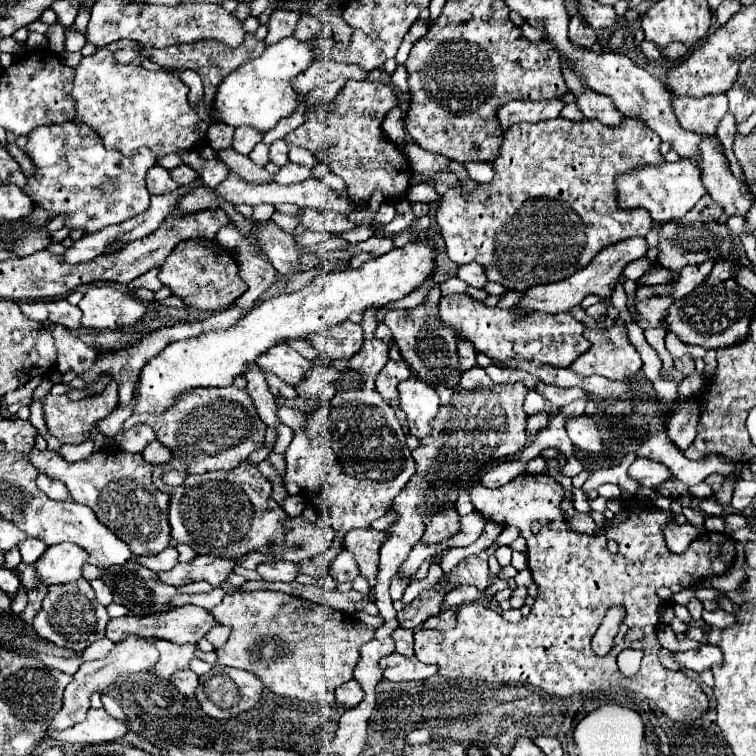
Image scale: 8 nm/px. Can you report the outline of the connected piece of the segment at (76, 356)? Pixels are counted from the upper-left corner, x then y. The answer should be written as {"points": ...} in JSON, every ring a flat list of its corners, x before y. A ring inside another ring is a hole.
{"points":[[42,323,46,325,46,329,50,331,50,335,54,337,56,343,56,351,58,351,58,361,56,361,56,369,60,373,66,371,74,371,74,373,84,373,86,369,92,367,98,351,94,351,94,347,86,345,82,339,78,339,76,335,72,335,72,331,66,331,66,327,56,325,56,323]]}

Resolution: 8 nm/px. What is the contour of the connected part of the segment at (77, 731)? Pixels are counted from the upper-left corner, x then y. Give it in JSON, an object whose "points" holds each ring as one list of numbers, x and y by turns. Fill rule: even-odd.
{"points":[[88,709,88,717,64,731,54,731,50,737,64,743,110,743,128,731,124,721,110,717,104,709]]}

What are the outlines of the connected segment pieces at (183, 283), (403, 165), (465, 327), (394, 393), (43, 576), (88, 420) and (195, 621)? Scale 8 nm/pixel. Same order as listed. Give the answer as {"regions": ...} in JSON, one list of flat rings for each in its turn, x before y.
{"regions":[[[188,239,186,243,178,243,178,247,166,257,158,279,172,289,172,295,198,311,224,311,248,289,238,277,238,265,232,253,210,239]],[[348,81,346,87,340,89,340,93,334,97,332,103,322,103,316,109,306,111,304,123,298,129,294,129,292,133,288,133,286,141,296,147,304,147,304,149,312,151,318,161,326,163,330,167,330,171,340,175,344,179,346,189,352,199,356,199,356,201,368,199,374,191,382,191,388,197,388,201,398,201,404,195,406,197,406,191,410,188,410,165,408,165,406,157,402,155,402,151,396,147,396,143,386,139,380,129,386,111,390,111,394,105,396,105,394,91,390,87,386,87,384,83]],[[452,295,452,297,442,297,440,299,440,319,448,325,454,327,454,331,460,331,464,339,472,341,476,351,486,353,492,359,498,361,508,361,508,359,536,359,540,363,548,363,554,367,568,367,574,359,578,359,582,353,590,349,590,341,584,339,584,323,574,319,570,313,562,315,526,315,526,319,518,319,514,311,510,309,500,309,500,307,486,307,480,301,470,299,468,295]],[[388,361,384,369,376,375,376,391,382,395,382,399,390,401,398,397,398,383,402,379,410,377,410,369,404,361]],[[74,543,50,545,42,559,34,563,36,575,44,585,70,583,82,577,82,565,86,563,86,553]],[[112,381,102,395,80,399,80,401,66,399,66,395,54,397,54,395,48,393,42,399,42,403,44,403,44,417,46,417,48,431,54,437,58,437,63,444,78,445,78,443,84,443,86,439,90,439,90,427,96,421,100,421,100,419,104,419,104,417,108,417,112,413,112,409,118,403,118,385,116,385,116,381]],[[184,605,184,607,176,607,170,611,156,613,156,615,148,615,142,619,136,619,136,617,110,619,108,627,106,627,106,637,116,643,118,639,122,639,122,635,136,633,142,637,156,637,156,639,166,639,166,641,174,641,178,645,184,645,184,643,198,643,216,625,218,625,218,621,210,615,210,611,196,607,196,605]]]}

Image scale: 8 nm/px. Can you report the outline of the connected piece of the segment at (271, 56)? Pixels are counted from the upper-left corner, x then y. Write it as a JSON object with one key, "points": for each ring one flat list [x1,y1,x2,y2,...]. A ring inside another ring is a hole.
{"points":[[286,37,280,43,266,47,266,51,260,57,240,65,218,85,214,97,214,109,218,119,232,127,250,125,260,133,270,131,280,119,288,117,296,109,298,93,290,87,290,81,300,71,304,71,314,61,314,57,316,51,312,43,298,41,294,37],[226,119,234,119,234,121,226,121]]}

